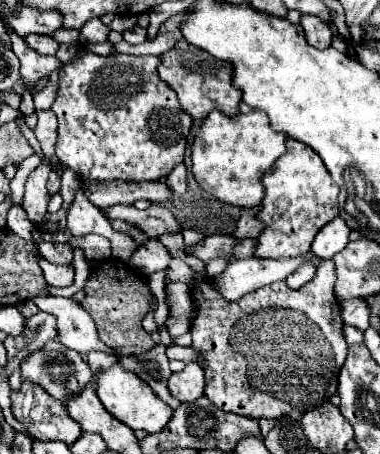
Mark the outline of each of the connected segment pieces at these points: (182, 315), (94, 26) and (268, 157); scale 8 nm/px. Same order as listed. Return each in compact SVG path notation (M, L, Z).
M171 282L165 286L167 294L171 294L171 298L167 298L167 302L173 302L173 308L169 308L169 318L167 318L167 328L169 328L169 336L171 336L171 344L175 344L175 338L185 334L191 324L189 324L189 314L191 314L191 292L187 292L187 286L183 282Z
M91 18L83 28L81 28L81 42L83 44L95 44L95 42L105 42L109 34L109 26L105 26L99 18Z
M253 110L249 114L239 114L235 118L223 116L219 112L211 112L191 146L191 162L193 176L197 184L221 200L223 204L239 206L239 208L255 208L263 200L263 172L285 152L285 136L281 132L273 132L263 110Z

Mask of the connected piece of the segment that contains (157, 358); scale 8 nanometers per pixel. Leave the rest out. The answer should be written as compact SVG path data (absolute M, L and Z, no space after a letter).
M157 344L149 352L143 352L139 356L123 356L119 364L125 370L139 376L143 382L147 382L153 394L159 396L163 402L167 402L171 408L177 408L181 404L167 392L167 376L171 374L171 370L169 370L169 360L165 356L163 344Z

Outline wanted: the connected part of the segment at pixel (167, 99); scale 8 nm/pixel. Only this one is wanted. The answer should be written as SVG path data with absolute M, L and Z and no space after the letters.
M81 46L75 56L61 68L59 94L51 106L59 120L55 156L61 164L75 170L81 176L83 184L107 180L155 182L183 162L185 142L193 120L179 108L179 102L175 100L175 94L167 88L167 84L161 84L159 76L155 74L155 66L159 66L157 56L97 56Z

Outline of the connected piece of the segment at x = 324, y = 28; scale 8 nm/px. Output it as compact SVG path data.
M303 16L301 18L301 26L305 30L307 42L319 50L329 48L331 40L333 40L333 32L327 24L323 24L317 16Z

